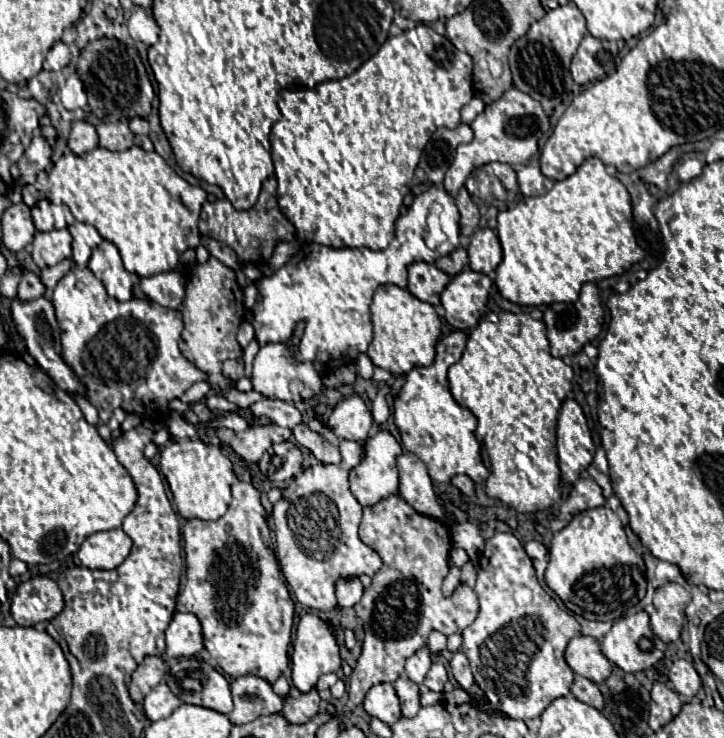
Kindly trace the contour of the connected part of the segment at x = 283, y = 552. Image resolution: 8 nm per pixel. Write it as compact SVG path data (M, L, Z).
M340 441L338 449L342 455L338 465L318 463L304 469L282 491L282 499L274 505L272 511L278 541L276 553L282 573L296 599L304 607L316 611L336 609L336 583L340 579L352 579L360 575L372 577L382 567L378 553L374 553L374 549L364 545L358 537L362 505L348 487L350 469L362 461L362 443Z

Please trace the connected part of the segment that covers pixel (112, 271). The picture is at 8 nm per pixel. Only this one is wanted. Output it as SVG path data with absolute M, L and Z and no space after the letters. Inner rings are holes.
M102 241L102 245L94 249L88 267L104 283L110 297L118 301L132 299L132 275L124 269L120 253L110 241Z

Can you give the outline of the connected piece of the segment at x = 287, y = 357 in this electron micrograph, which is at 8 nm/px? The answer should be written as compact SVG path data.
M300 321L292 333L292 337L284 343L266 343L260 347L256 359L254 359L254 373L252 373L252 385L256 391L260 391L264 397L270 397L270 399L282 399L282 401L292 401L292 393L290 393L290 383L296 379L304 379L304 377L310 377L310 379L320 379L320 375L316 373L314 365L312 363L306 363L306 361L296 361L294 357L294 347L298 345L300 337L304 333L304 321Z

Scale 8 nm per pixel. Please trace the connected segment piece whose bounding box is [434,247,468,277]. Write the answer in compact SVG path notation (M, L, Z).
M458 247L454 249L450 255L444 255L444 257L438 257L434 261L434 265L438 265L438 269L442 269L444 273L448 273L450 277L454 277L456 273L460 273L466 265L468 265L468 253Z

